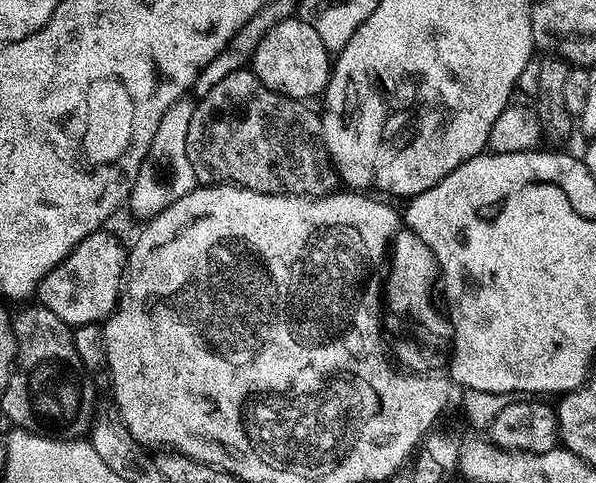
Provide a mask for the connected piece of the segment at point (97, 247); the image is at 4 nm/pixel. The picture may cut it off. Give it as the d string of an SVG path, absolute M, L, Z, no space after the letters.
M101 230L82 238L78 246L42 278L38 289L39 303L46 310L54 310L69 326L97 324L108 319L116 310L126 275L127 251L108 230Z

